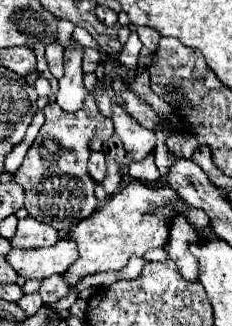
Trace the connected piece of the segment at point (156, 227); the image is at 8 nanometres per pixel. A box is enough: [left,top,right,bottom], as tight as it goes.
[67,182,209,286]

